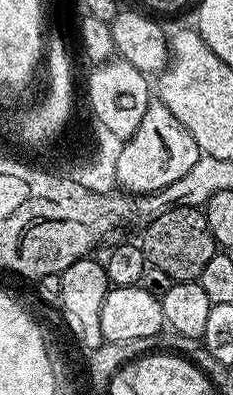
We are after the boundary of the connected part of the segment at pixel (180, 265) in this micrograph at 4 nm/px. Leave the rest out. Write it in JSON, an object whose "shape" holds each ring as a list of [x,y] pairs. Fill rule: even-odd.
{"shape":[[[198,207],[169,209],[142,228],[141,235],[143,255],[147,258],[148,264],[169,273],[169,277],[176,283],[196,282],[209,257],[217,253],[217,244],[209,229],[209,221]]]}

